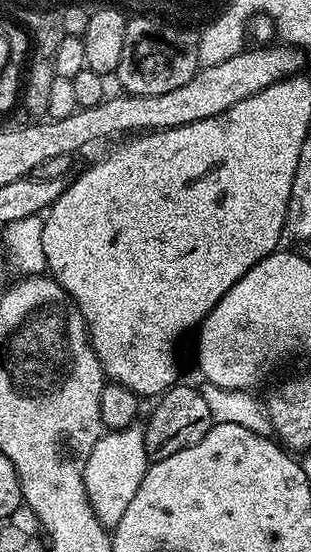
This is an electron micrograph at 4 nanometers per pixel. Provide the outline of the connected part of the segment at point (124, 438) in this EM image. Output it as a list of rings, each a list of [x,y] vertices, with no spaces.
[[[141,425],[111,430],[96,440],[96,448],[92,448],[88,464],[84,464],[84,484],[88,500],[103,526],[113,528],[120,524],[120,516],[124,516],[128,504],[132,504],[140,480],[144,480],[147,465],[146,431]]]

